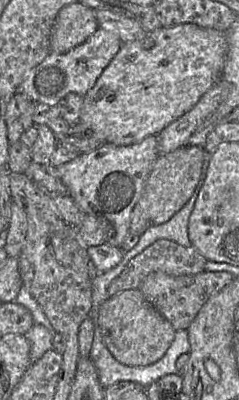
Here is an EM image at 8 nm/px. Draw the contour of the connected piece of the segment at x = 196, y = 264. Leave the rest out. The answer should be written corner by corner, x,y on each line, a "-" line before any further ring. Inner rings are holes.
159,239
129,261
120,275
108,287
107,296
138,289
140,283
151,273
163,272
172,276
195,275
205,271
206,263
207,259
193,246
184,247
168,239

